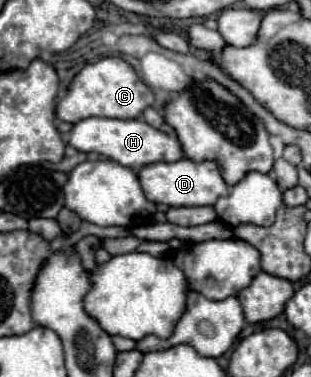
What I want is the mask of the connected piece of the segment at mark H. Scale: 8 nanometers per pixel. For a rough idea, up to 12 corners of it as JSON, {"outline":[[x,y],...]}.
{"outline":[[85,118],[69,144],[127,168],[183,158],[147,122]]}

